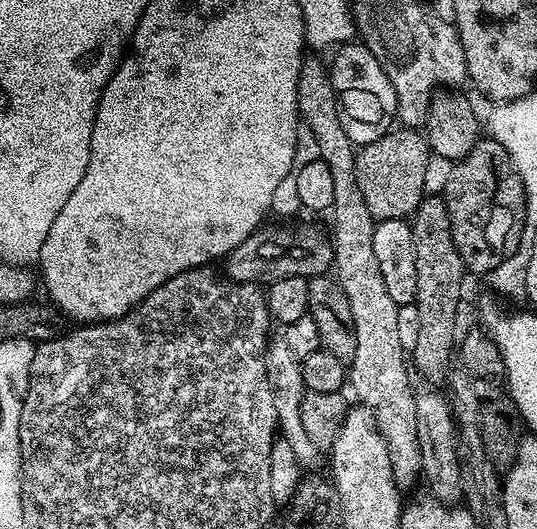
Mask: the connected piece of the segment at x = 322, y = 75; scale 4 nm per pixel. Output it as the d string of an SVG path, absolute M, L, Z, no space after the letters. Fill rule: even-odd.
M303 58L298 78L298 113L304 126L312 129L312 137L316 137L318 158L324 160L328 173L332 173L332 205L328 209L328 216L334 222L332 267L339 285L344 293L348 293L356 333L356 353L348 360L348 387L358 394L357 402L373 415L374 423L384 437L384 445L388 445L394 484L406 489L422 479L422 462L420 441L416 437L416 391L410 388L412 371L408 366L408 353L400 345L396 326L400 304L392 301L384 286L384 277L380 277L380 265L372 249L376 220L372 213L368 213L364 193L360 193L356 181L356 145L342 124L338 95L325 62Z

